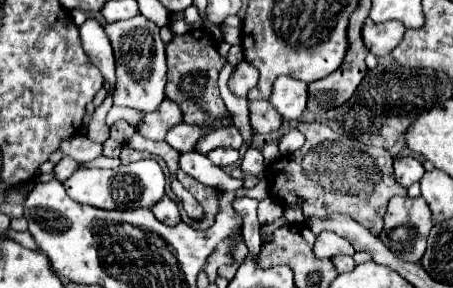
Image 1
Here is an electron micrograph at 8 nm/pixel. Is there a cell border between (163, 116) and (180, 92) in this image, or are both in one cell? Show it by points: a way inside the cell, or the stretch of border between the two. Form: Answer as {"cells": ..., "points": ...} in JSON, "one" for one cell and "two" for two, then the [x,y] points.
{"cells":"two","points":[[166,97],[172,99],[172,101],[175,101],[176,105],[179,105],[179,108],[183,110],[184,121]]}

